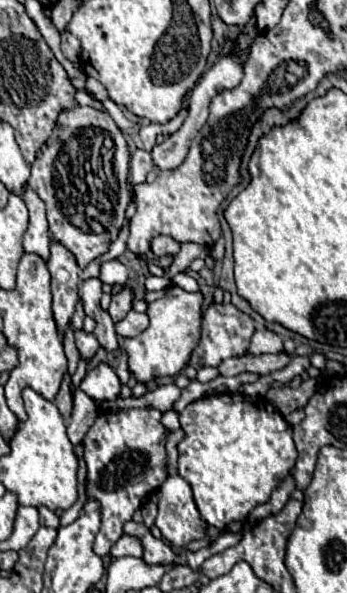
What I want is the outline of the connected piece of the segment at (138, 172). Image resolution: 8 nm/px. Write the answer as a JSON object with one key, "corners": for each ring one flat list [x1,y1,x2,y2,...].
{"corners":[[137,150,131,156,131,182,145,182,147,174,153,170,153,160,151,154,147,154,145,150]]}

